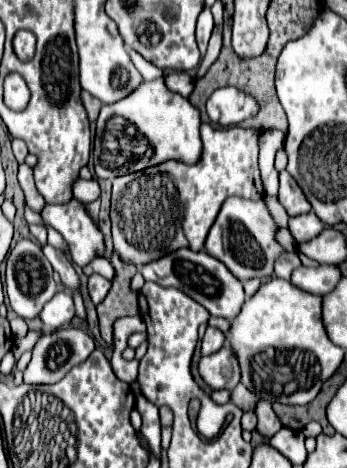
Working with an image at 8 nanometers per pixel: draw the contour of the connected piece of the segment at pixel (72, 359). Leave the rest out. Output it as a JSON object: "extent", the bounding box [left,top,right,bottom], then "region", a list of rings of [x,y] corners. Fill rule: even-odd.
{"extent":[24,328,96,386],"region":[[[64,328],[64,330],[56,330],[52,334],[46,334],[32,348],[32,360],[30,360],[28,368],[24,370],[24,382],[36,384],[36,386],[38,384],[56,384],[70,372],[70,368],[84,362],[92,354],[94,348],[96,348],[94,340],[80,328]]]}

